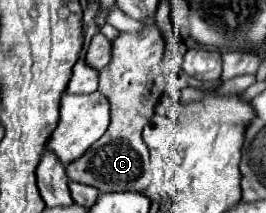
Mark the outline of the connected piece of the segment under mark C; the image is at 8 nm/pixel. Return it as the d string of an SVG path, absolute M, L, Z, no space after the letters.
M148 16L146 20L142 20L144 28L138 32L120 32L114 40L112 40L112 58L106 64L106 68L100 70L100 80L98 80L98 92L108 100L110 104L110 126L106 130L106 134L94 144L90 146L74 164L70 164L66 168L68 178L72 178L74 182L80 184L88 184L98 188L100 192L142 192L150 186L150 158L148 158L148 148L142 140L142 128L144 124L150 120L150 116L154 114L154 106L156 106L156 98L154 98L154 82L160 76L160 60L164 56L164 38L156 26L156 18Z

